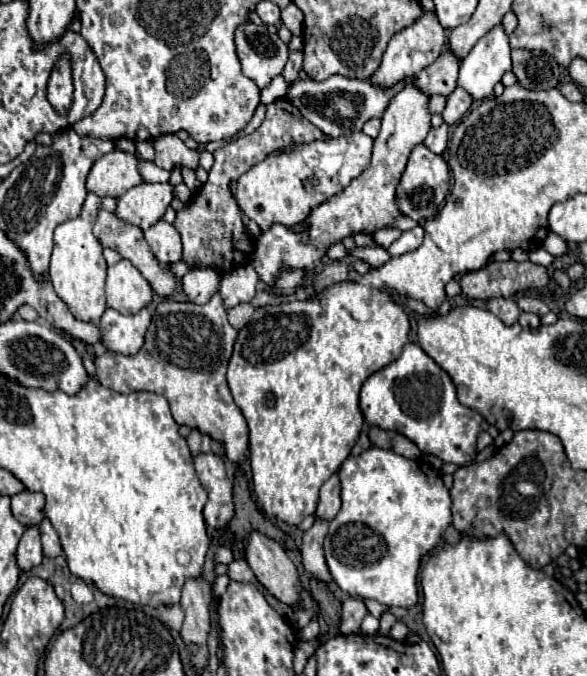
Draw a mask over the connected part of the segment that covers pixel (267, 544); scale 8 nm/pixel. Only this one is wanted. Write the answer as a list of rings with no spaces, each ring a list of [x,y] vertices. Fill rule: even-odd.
[[[251,531],[249,541],[247,541],[247,547],[245,547],[245,559],[247,559],[247,565],[251,567],[251,571],[255,573],[257,581],[259,581],[277,601],[281,601],[281,603],[285,603],[285,605],[289,605],[289,607],[295,609],[295,613],[293,613],[293,617],[291,617],[291,625],[293,625],[295,629],[303,629],[303,627],[311,621],[311,617],[313,617],[315,603],[313,603],[311,595],[309,595],[307,591],[303,591],[303,587],[301,587],[301,583],[299,583],[297,569],[295,569],[293,561],[287,557],[285,549],[283,549],[279,543],[275,543],[273,539],[265,537],[263,533]],[[299,599],[303,601],[303,609],[297,609]]]

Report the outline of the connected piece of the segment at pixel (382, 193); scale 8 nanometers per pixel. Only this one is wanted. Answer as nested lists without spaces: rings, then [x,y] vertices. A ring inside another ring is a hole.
[[[407,83],[389,101],[381,119],[381,131],[373,145],[373,159],[369,167],[357,179],[353,179],[351,185],[345,187],[337,197],[325,201],[307,217],[311,227],[305,233],[301,235],[291,233],[285,225],[271,225],[267,231],[263,231],[263,235],[255,241],[255,249],[251,255],[251,265],[255,267],[263,283],[271,285],[277,279],[281,267],[297,267],[313,271],[319,259],[325,255],[327,245],[341,241],[347,235],[361,231],[377,231],[387,225],[393,225],[401,231],[417,227],[417,221],[401,217],[393,203],[395,203],[395,187],[401,179],[401,173],[405,171],[405,163],[407,157],[411,155],[411,149],[423,143],[423,139],[431,129],[429,99],[431,97],[415,83]]]

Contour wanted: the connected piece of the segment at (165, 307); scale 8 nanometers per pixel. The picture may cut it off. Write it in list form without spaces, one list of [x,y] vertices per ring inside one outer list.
[[[215,293],[209,303],[179,303],[163,301],[153,311],[151,327],[145,335],[145,345],[137,355],[121,355],[109,349],[95,355],[97,379],[101,385],[117,391],[153,391],[163,395],[169,405],[177,425],[187,425],[199,429],[201,433],[221,441],[225,453],[233,463],[245,459],[249,431],[245,417],[233,403],[231,391],[227,387],[227,363],[233,351],[233,341],[237,331],[227,321],[227,311],[221,293]]]

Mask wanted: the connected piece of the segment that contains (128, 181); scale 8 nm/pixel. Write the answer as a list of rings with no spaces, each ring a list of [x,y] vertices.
[[[111,151],[95,161],[87,177],[87,191],[99,197],[121,197],[131,187],[143,183],[139,161],[129,151]]]

